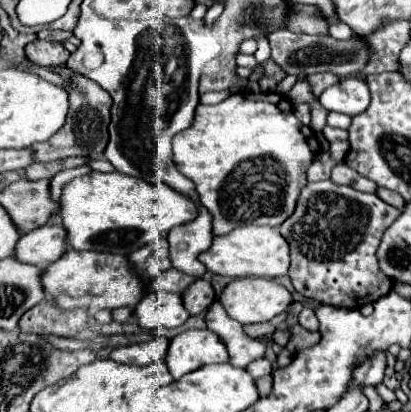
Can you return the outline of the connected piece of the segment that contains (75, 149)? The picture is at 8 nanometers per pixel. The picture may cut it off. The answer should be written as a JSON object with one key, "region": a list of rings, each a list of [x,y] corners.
{"region":[[[59,66],[57,74],[65,80],[65,92],[69,94],[69,112],[67,120],[53,134],[49,140],[41,144],[33,144],[33,160],[35,162],[53,162],[69,156],[85,156],[85,158],[103,158],[107,148],[107,126],[109,126],[109,110],[111,110],[111,96],[101,86],[97,86],[87,76],[69,70],[69,66]]]}

